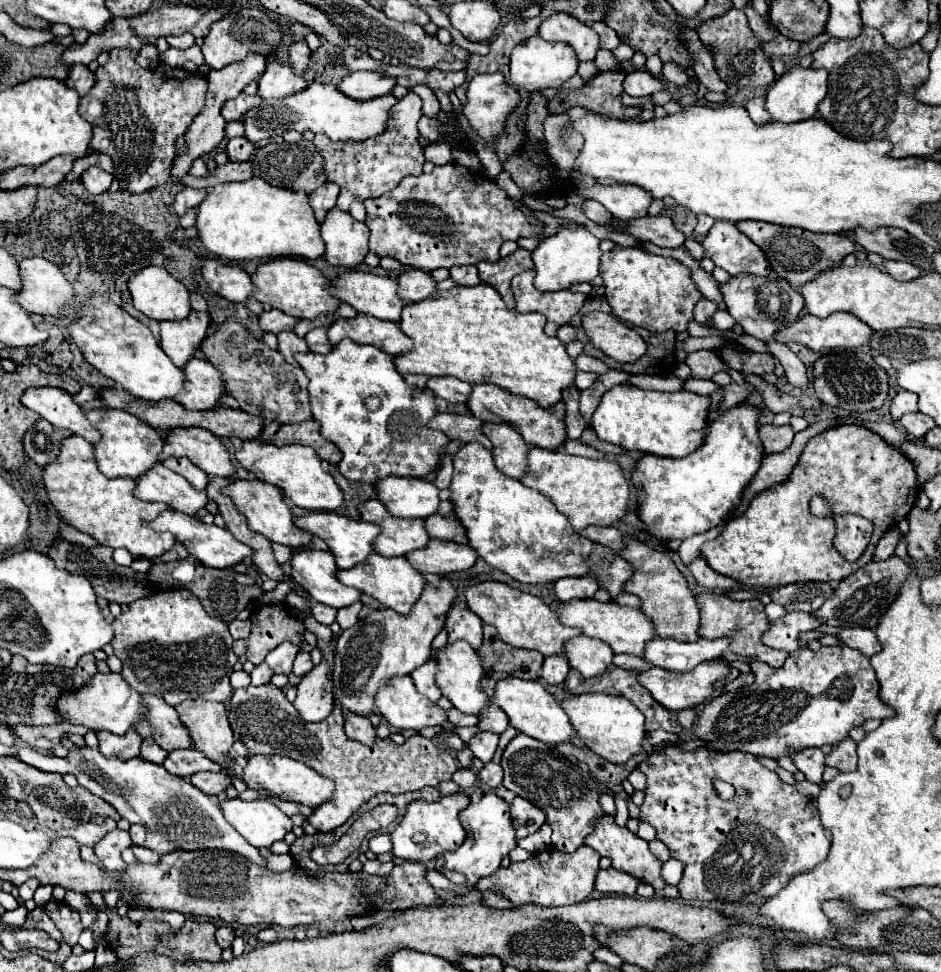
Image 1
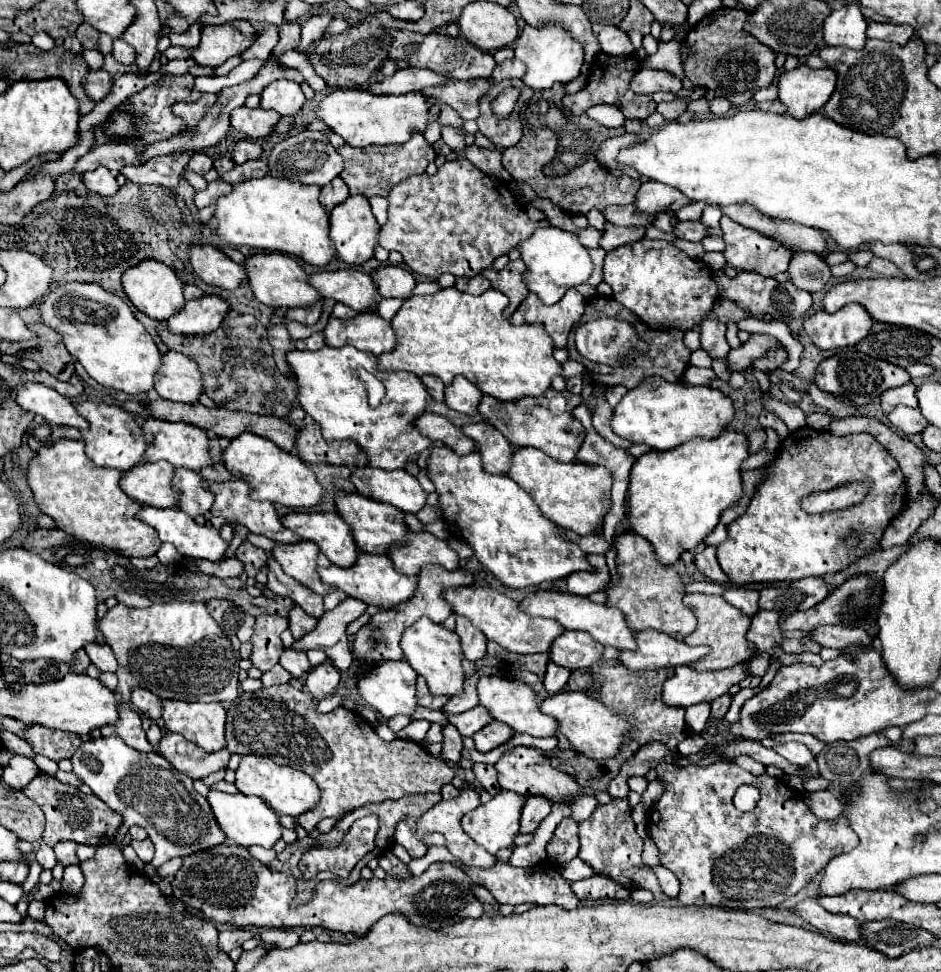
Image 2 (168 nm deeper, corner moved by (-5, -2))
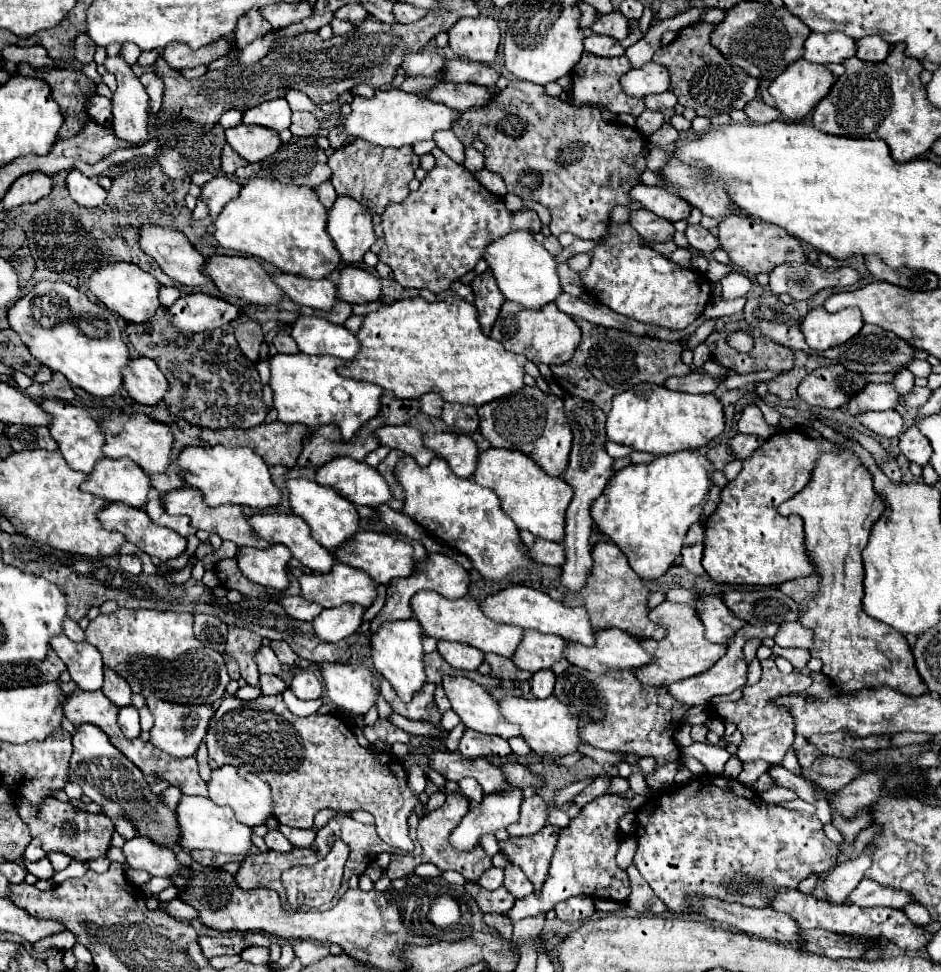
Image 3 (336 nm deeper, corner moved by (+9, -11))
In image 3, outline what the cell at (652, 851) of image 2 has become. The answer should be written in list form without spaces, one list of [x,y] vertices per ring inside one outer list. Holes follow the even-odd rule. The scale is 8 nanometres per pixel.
[[[627,838],[627,840],[621,844],[621,848],[619,848],[619,852],[617,852],[617,866],[619,866],[621,870],[627,870],[627,868],[633,864],[635,850],[637,850],[637,844],[635,844],[635,840],[631,840],[631,838]]]

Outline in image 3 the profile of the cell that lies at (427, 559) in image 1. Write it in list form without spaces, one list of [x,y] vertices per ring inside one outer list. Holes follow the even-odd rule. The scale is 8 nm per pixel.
[[[361,530],[361,534],[357,534],[357,538],[349,542],[349,546],[341,546],[341,550],[335,552],[335,558],[339,562],[345,562],[359,570],[369,572],[377,584],[389,584],[393,578],[411,576],[419,564],[413,556],[413,546],[409,542],[399,540],[393,534],[381,534],[373,530]]]

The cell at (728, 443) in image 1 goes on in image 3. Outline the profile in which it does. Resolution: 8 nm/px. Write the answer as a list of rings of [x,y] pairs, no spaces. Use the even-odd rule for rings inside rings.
[[[681,450],[669,456],[659,456],[649,464],[629,464],[627,468],[615,472],[603,490],[603,494],[595,500],[591,508],[591,516],[599,530],[607,534],[627,556],[631,568],[645,580],[653,580],[663,576],[673,560],[681,554],[683,538],[687,530],[701,522],[703,506],[709,500],[709,490],[713,482],[715,466],[697,450]]]

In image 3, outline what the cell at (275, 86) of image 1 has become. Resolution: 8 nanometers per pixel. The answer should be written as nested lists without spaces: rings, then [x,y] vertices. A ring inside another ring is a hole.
[[[275,98],[269,102],[263,102],[255,108],[245,110],[243,124],[257,124],[273,130],[285,130],[291,124],[291,110],[285,98]]]

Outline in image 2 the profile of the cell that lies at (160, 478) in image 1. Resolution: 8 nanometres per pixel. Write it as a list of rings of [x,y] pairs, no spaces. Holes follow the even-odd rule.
[[[167,461],[135,465],[131,473],[123,473],[121,489],[141,505],[175,507],[177,493],[171,487],[173,467]]]

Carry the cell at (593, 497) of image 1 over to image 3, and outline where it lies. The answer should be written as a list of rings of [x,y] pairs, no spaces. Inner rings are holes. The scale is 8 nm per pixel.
[[[489,448],[479,454],[479,466],[475,472],[475,482],[495,490],[503,510],[511,516],[519,530],[529,530],[531,534],[561,542],[565,532],[565,512],[571,504],[575,490],[563,478],[553,478],[545,474],[529,456],[513,450]]]

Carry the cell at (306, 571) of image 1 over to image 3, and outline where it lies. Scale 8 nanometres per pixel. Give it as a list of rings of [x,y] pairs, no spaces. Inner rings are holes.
[[[275,544],[273,548],[267,550],[239,548],[237,552],[237,562],[241,572],[249,580],[273,590],[289,588],[291,582],[287,576],[287,566],[291,558],[293,558],[291,550],[281,544]]]

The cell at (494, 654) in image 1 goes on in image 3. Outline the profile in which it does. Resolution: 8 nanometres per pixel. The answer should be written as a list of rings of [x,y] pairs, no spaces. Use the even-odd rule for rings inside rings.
[[[485,654],[485,662],[491,666],[489,674],[497,680],[513,680],[513,682],[531,680],[531,674],[517,668],[509,658],[501,658],[497,654]]]

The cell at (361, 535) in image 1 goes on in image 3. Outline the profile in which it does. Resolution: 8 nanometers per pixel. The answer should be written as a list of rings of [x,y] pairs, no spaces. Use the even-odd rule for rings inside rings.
[[[263,512],[263,514],[255,514],[249,518],[249,524],[253,526],[253,530],[265,538],[267,542],[271,544],[285,544],[291,552],[293,552],[293,558],[297,558],[303,566],[307,566],[309,570],[315,570],[315,572],[321,572],[321,574],[327,574],[331,570],[331,566],[335,564],[335,556],[333,552],[329,552],[327,548],[323,548],[311,534],[311,528],[309,524],[295,516],[295,514],[275,514],[275,512]]]

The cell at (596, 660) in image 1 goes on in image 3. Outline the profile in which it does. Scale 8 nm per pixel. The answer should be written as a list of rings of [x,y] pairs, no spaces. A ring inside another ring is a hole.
[[[525,630],[521,648],[513,656],[513,662],[527,672],[539,672],[553,668],[555,662],[565,658],[567,640],[549,636],[549,634],[537,634],[535,630]]]

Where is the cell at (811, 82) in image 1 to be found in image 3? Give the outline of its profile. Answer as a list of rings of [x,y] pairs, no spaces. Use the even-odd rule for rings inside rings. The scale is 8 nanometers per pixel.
[[[801,58],[771,82],[769,94],[787,120],[799,122],[829,92],[833,82],[835,76],[825,66],[809,64]]]

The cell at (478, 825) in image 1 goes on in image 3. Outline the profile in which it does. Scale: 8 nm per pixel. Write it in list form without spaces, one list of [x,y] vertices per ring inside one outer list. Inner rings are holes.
[[[521,788],[509,790],[509,794],[489,794],[481,804],[471,808],[459,826],[451,832],[449,840],[459,850],[475,850],[481,836],[495,834],[519,820],[519,806],[523,794]]]

